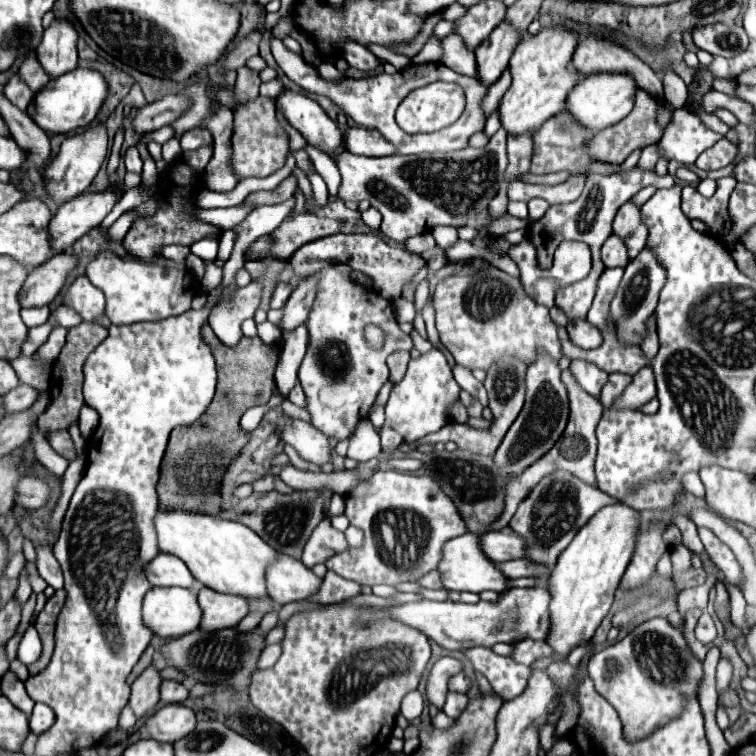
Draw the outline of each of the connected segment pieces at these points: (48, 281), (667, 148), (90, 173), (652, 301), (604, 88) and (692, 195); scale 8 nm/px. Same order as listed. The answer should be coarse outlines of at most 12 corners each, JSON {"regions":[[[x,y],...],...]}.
{"regions":[[[60,252],[32,268],[20,290],[20,306],[40,308],[60,294],[76,266]],[[688,108],[674,112],[660,156],[690,166],[722,136]],[[106,124],[68,136],[46,170],[64,204],[88,190],[108,152]],[[652,248],[626,266],[612,322],[622,344],[642,344],[666,284]],[[586,76],[568,110],[600,132],[630,114],[632,76]],[[734,178],[718,180],[712,198],[694,186],[682,188],[682,212],[712,232],[730,232],[728,200]]]}

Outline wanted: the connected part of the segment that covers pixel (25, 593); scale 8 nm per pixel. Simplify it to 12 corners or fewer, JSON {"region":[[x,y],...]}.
{"region":[[26,562],[20,572],[20,586],[16,590],[16,598],[20,604],[28,600],[30,580],[26,572]]}

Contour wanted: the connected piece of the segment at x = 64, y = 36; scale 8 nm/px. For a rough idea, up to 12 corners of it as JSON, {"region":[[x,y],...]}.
{"region":[[54,18],[36,50],[58,78],[76,68],[78,32]]}

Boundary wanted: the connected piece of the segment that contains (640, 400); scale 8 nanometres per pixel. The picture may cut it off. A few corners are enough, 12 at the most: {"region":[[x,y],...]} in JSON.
{"region":[[644,366],[612,408],[634,408],[656,396],[654,372]]}

